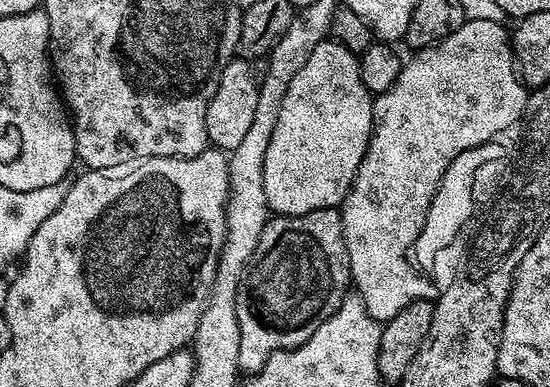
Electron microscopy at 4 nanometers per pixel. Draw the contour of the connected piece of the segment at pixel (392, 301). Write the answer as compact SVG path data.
M476 19L475 21L465 20L463 25L452 31L447 37L435 42L424 49L417 50L413 54L414 58L407 60L403 64L400 75L396 83L388 91L377 94L373 98L374 102L374 129L370 132L370 142L366 148L364 159L354 176L352 187L348 195L340 206L342 214L342 230L344 231L344 243L348 247L348 259L350 260L350 280L357 296L361 297L366 304L366 310L370 317L376 318L378 322L388 322L398 311L404 309L413 301L430 299L435 296L436 286L425 273L416 268L412 260L414 245L418 242L420 231L428 219L428 211L432 207L432 199L448 171L448 167L454 164L457 156L469 149L475 149L477 145L484 144L487 141L493 141L505 129L510 129L514 124L523 120L524 114L528 109L528 89L524 84L517 68L514 55L512 52L512 37L505 29L507 26L501 21L489 21L488 19Z

